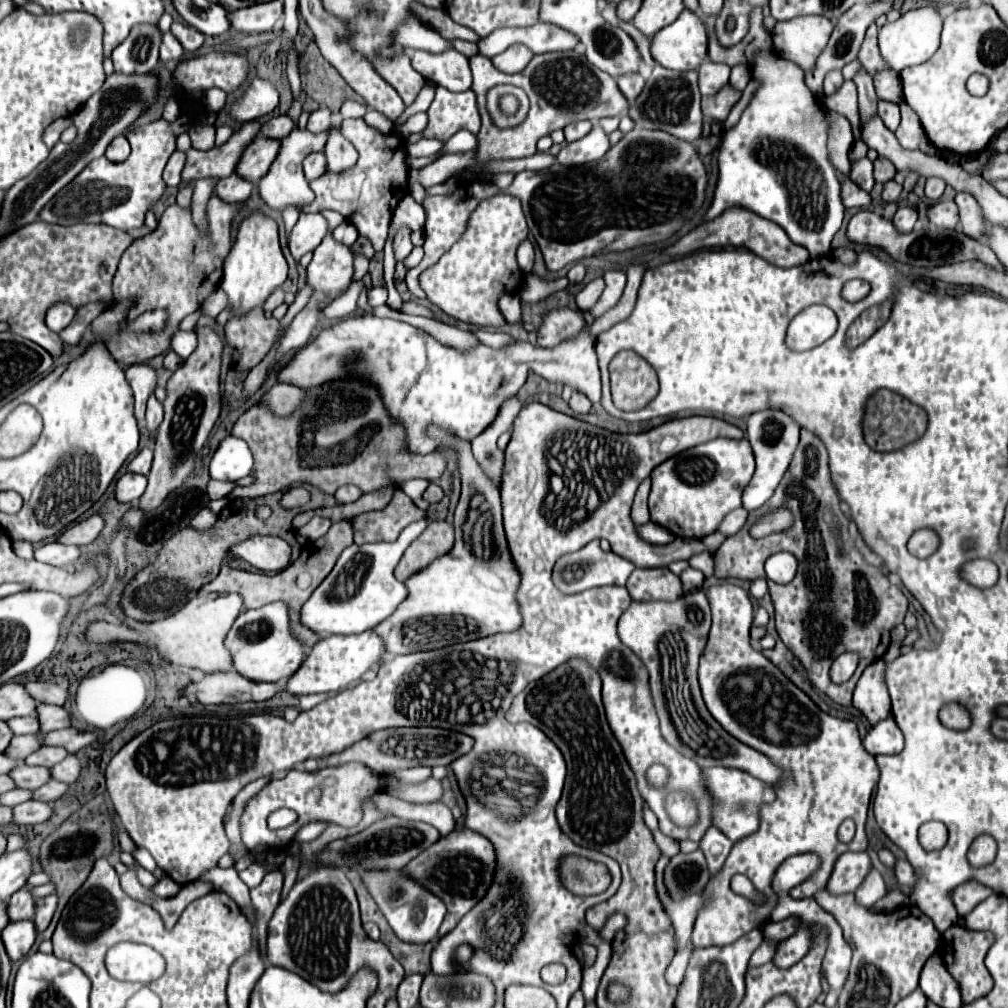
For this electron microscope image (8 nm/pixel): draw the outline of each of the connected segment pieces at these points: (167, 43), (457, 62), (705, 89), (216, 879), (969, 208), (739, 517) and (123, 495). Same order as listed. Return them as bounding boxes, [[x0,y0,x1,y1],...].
[[161,32,183,62],[411,48,471,92],[699,60,731,96],[201,866,249,908],[955,192,985,240],[719,508,747,536],[115,472,147,502]]

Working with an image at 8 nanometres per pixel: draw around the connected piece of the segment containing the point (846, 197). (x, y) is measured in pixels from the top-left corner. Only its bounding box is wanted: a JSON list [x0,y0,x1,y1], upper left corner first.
[841,176,871,208]

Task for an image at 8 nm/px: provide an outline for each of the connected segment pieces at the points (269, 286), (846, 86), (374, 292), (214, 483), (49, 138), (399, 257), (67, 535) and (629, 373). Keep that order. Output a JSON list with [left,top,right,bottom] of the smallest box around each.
[[219,214,289,316],[825,80,861,139],[367,288,387,306],[207,479,238,500],[43,118,73,148],[393,230,413,262],[57,514,105,546],[609,350,659,410]]

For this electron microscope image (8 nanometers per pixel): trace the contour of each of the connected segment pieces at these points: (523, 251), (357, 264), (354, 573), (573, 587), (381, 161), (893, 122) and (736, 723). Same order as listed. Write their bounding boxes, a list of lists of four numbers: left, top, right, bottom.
[[517,240,535,274],[352,256,369,282],[301,518,428,638],[553,540,635,594],[307,118,409,252],[879,102,901,130],[691,582,879,947]]

